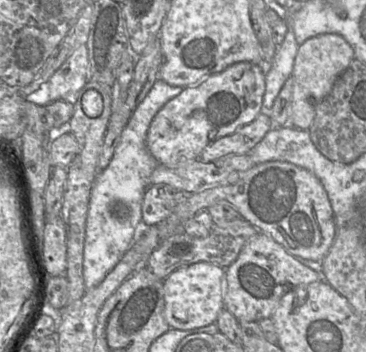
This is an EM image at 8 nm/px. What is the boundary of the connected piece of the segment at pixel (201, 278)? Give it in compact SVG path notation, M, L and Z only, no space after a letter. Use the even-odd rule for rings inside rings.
M207 262L181 267L166 277L163 281L164 316L170 329L191 330L214 324L224 308L224 277L224 268Z

